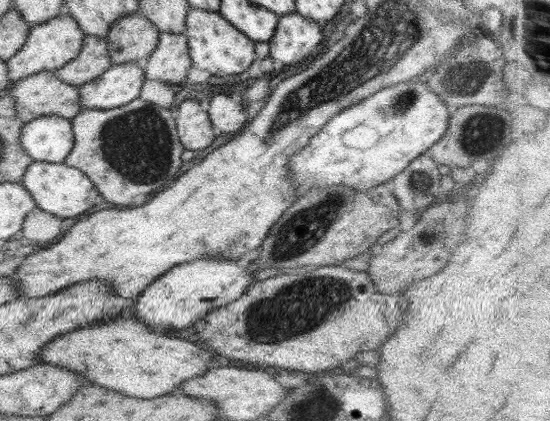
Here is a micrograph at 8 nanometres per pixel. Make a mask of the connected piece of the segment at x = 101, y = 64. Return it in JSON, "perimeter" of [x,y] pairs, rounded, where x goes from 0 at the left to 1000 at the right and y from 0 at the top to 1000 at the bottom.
{"perimeter":[[[160,81],[142,133],[113,162],[104,162],[96,176],[113,195],[144,207],[178,185],[202,154],[191,90]]]}

